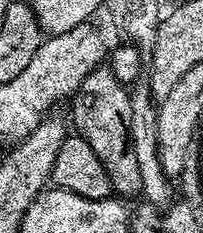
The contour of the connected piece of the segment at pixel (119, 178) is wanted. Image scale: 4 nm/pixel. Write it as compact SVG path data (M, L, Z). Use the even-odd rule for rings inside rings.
M100 67L89 71L81 83L81 87L70 98L71 121L75 124L74 132L93 147L97 159L101 159L101 167L109 174L112 194L128 199L143 188L141 183L141 167L137 164L137 155L131 142L131 124L133 123L133 107L128 86L117 81L110 67Z

